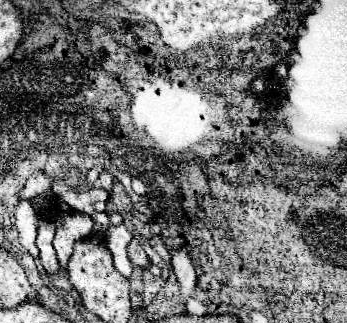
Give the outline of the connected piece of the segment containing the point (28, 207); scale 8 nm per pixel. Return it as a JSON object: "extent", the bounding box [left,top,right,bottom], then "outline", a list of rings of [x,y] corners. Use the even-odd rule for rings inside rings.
{"extent":[16,200,38,260],"outline":[[[22,200],[16,204],[16,228],[18,228],[18,240],[26,248],[26,252],[38,260],[38,246],[36,246],[36,228],[38,228],[38,214],[34,212],[32,204],[28,200]]]}

